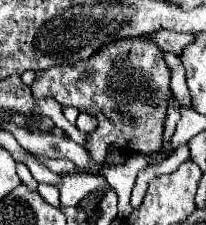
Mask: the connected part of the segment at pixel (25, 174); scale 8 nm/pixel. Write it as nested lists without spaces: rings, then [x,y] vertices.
[[[17,162],[16,163],[16,171],[17,171],[17,174],[20,178],[20,180],[22,181],[22,183],[27,185],[27,187],[30,190],[36,190],[37,189],[38,183],[33,178],[30,170],[27,168],[27,166],[25,164]]]

